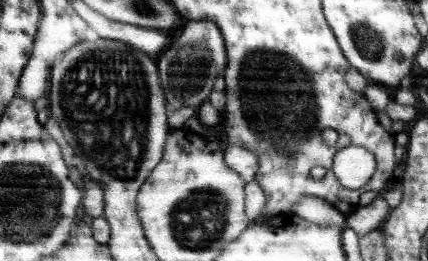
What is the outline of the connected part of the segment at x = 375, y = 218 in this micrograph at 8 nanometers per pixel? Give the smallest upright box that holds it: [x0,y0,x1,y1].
[346,191,391,239]

